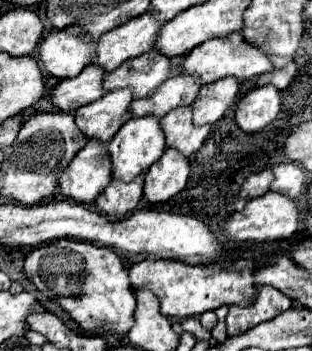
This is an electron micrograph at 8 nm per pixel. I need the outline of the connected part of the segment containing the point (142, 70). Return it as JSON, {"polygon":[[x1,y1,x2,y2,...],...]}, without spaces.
{"polygon":[[156,50,142,54,138,58,130,58,126,64,106,74,106,92,130,88,134,100,146,98,152,94,166,78,170,78,176,70,172,58,158,54]]}

